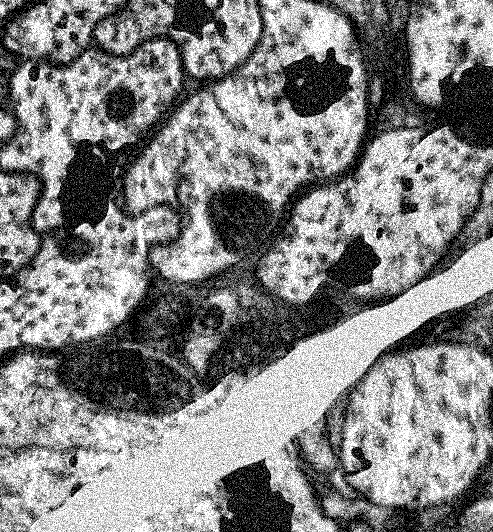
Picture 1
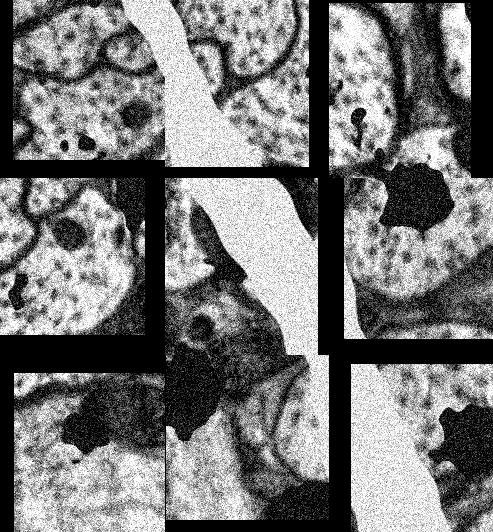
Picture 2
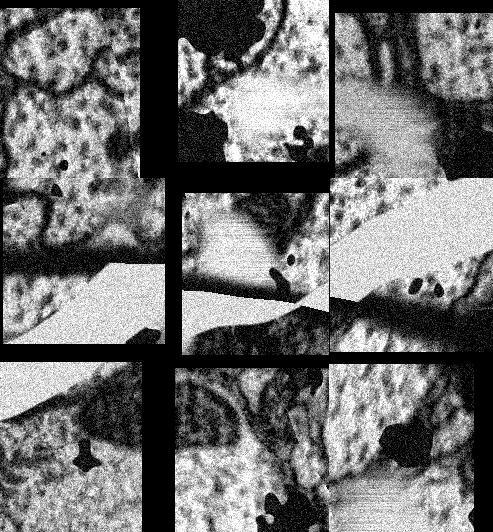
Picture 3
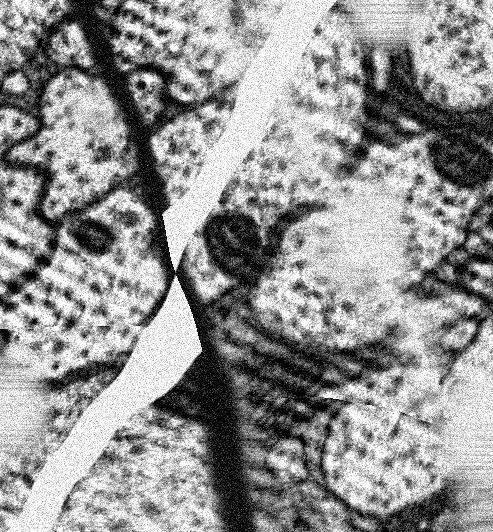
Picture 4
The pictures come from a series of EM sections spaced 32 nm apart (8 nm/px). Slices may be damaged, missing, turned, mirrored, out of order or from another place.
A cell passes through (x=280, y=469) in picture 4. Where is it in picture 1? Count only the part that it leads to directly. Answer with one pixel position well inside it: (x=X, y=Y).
(x=313, y=433)

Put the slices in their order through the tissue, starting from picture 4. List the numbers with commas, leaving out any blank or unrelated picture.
4, 3, 2, 1

